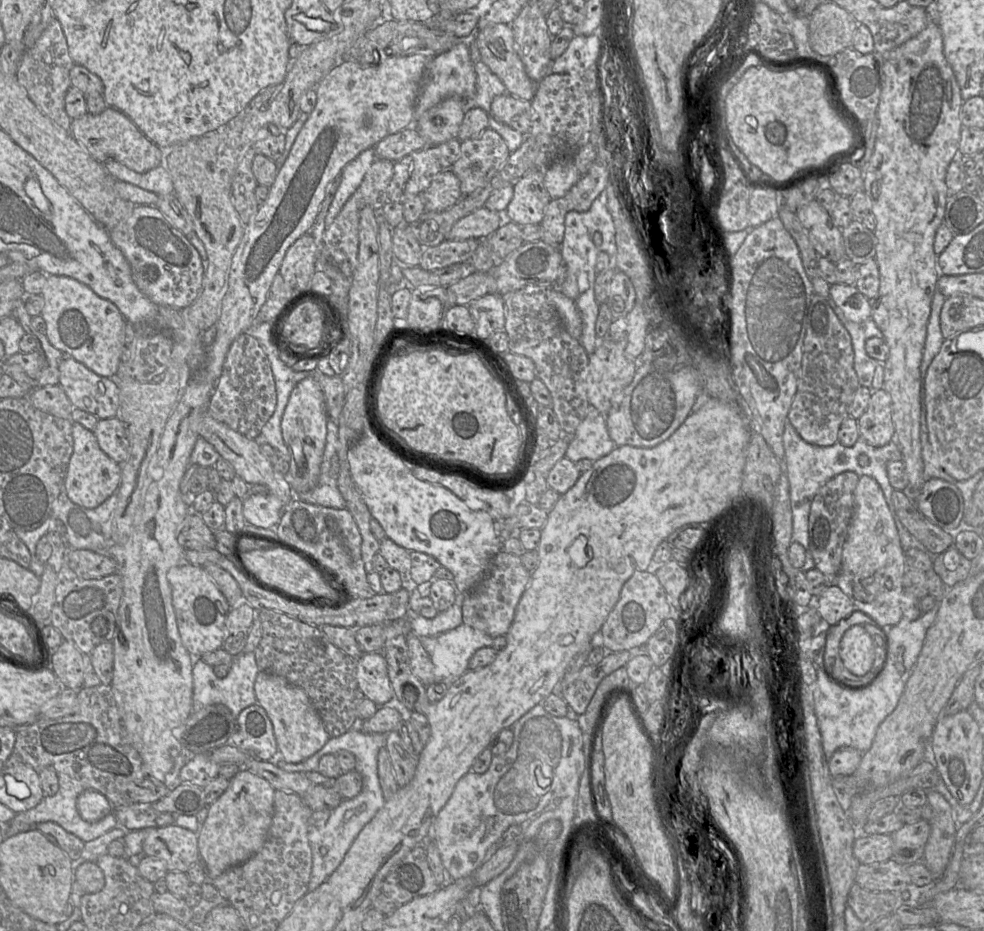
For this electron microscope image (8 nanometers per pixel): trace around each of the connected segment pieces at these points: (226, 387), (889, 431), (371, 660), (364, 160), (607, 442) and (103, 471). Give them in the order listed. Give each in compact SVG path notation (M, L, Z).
M243 333L231 344L207 411L231 429L255 439L276 408L275 380L267 355L253 336Z
M883 389L872 391L868 407L857 424L860 437L871 446L882 447L895 440L891 396Z
M382 652L363 653L356 661L356 679L364 696L376 705L384 704L396 696Z
M369 148L360 153L349 162L338 177L338 186L329 206L324 223L326 228L332 224L345 203L358 189L365 174L377 159L374 148Z
M590 404L587 416L572 436L565 457L574 463L581 459L594 462L608 455L615 447L607 431L605 416Z
M72 423L72 436L73 453L64 479L64 489L73 503L94 509L117 491L121 483L121 468L102 451L93 432L80 423Z

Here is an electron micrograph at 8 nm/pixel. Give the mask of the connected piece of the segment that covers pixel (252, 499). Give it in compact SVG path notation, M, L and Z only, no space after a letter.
M253 494L243 499L242 514L248 524L274 529L285 505L274 495Z

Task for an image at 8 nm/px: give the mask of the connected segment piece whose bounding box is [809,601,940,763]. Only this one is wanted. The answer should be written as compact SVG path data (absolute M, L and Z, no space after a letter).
M937 601L935 606L930 611L923 613L916 620L902 618L898 624L887 628L889 638L887 662L880 676L868 688L854 690L837 686L827 679L822 669L817 669L817 680L813 685L809 686L813 687L815 712L818 718L823 748L828 763L834 752L841 747L852 747L861 753L865 753L871 748L879 725L896 708L896 705L904 691L906 682L911 675L912 669L922 649L926 632L934 622L939 607L940 601Z

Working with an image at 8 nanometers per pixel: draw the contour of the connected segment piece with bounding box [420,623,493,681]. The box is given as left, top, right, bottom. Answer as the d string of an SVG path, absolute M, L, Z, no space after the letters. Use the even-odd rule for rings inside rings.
M464 623L435 636L420 637L420 641L432 660L435 681L458 679L468 671L469 660L478 649L493 645L491 636Z

